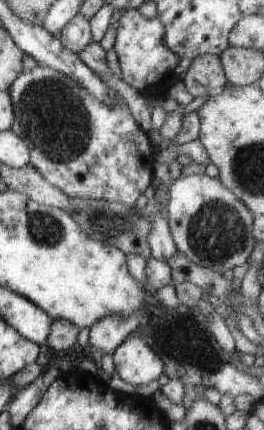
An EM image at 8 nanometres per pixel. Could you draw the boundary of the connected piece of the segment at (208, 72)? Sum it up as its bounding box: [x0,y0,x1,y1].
[181,54,228,98]

